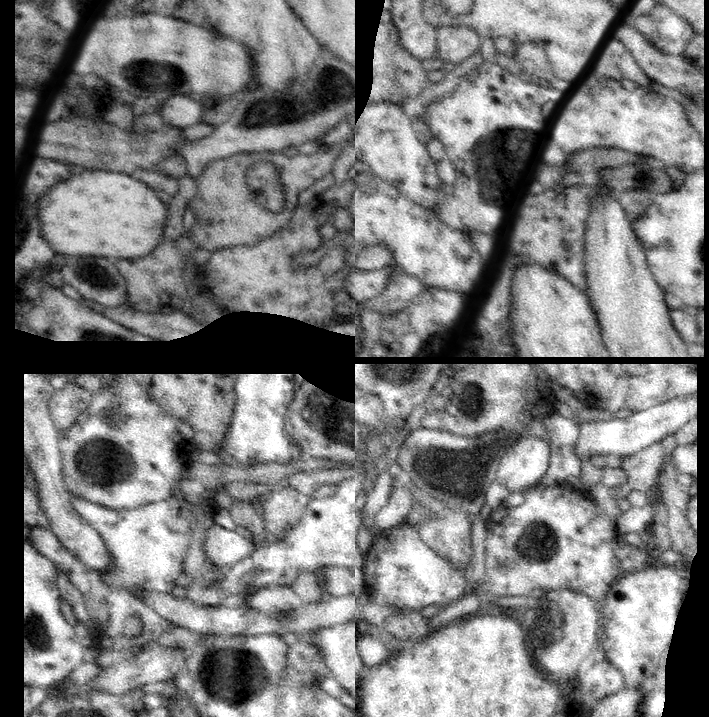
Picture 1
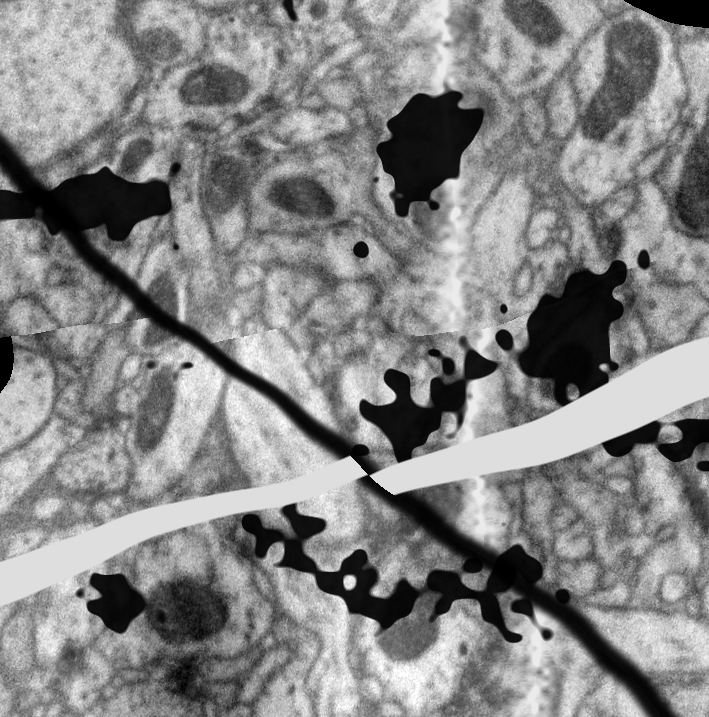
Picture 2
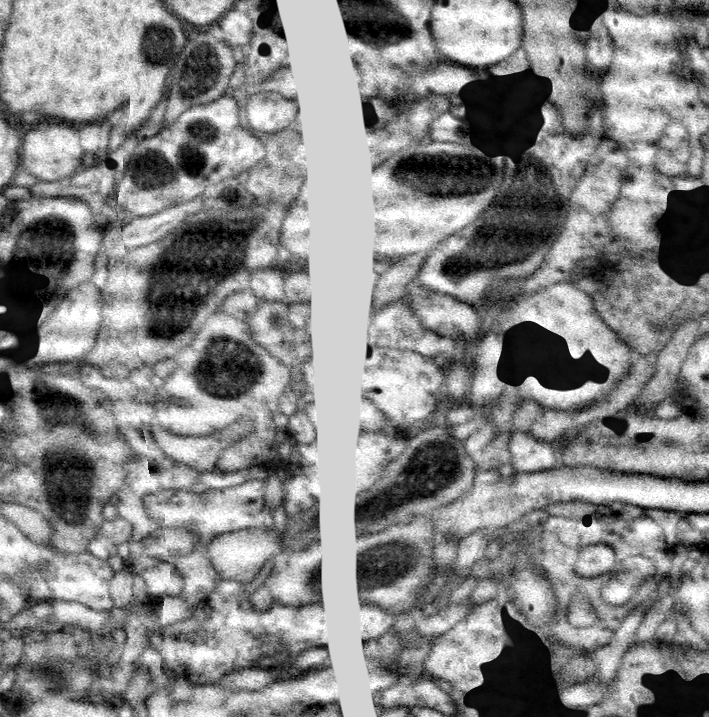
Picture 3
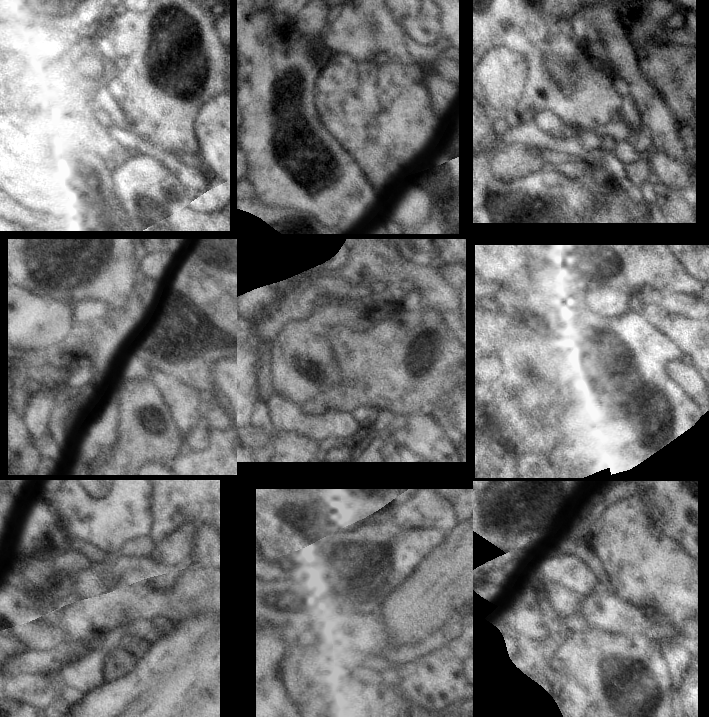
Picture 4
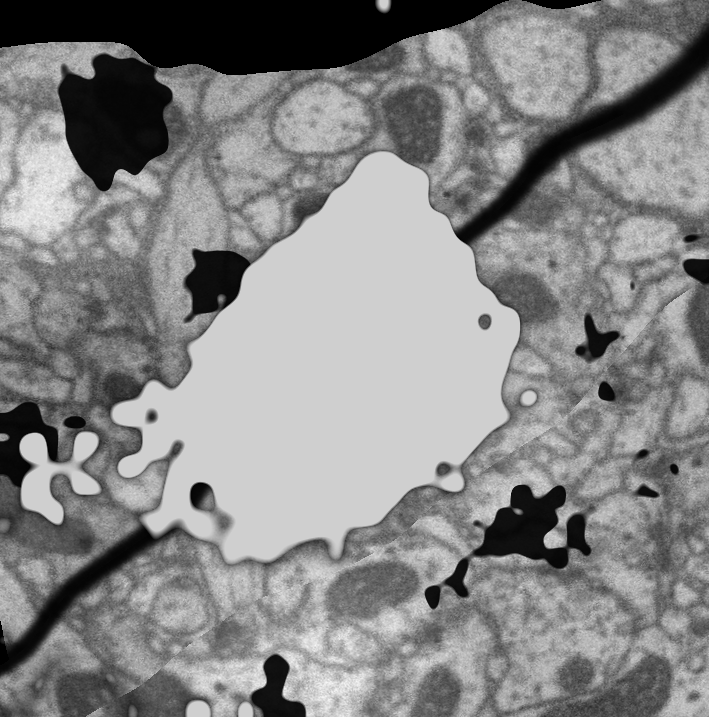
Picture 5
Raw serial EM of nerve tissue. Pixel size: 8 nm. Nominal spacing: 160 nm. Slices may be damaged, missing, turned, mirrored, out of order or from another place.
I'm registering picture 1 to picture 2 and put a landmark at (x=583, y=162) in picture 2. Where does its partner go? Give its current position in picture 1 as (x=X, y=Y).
(x=315, y=545)

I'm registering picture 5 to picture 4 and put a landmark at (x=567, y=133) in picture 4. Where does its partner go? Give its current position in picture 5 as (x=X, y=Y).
(x=138, y=649)

